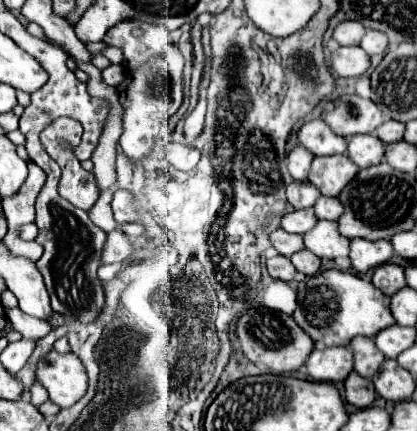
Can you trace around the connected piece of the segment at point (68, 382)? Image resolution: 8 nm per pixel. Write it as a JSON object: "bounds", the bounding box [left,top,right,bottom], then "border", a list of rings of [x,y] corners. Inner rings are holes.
{"bounds":[36,350,88,408],"border":[[[50,350],[36,366],[36,382],[40,382],[54,404],[60,408],[68,408],[82,398],[88,386],[88,376],[72,352],[60,354]]]}

